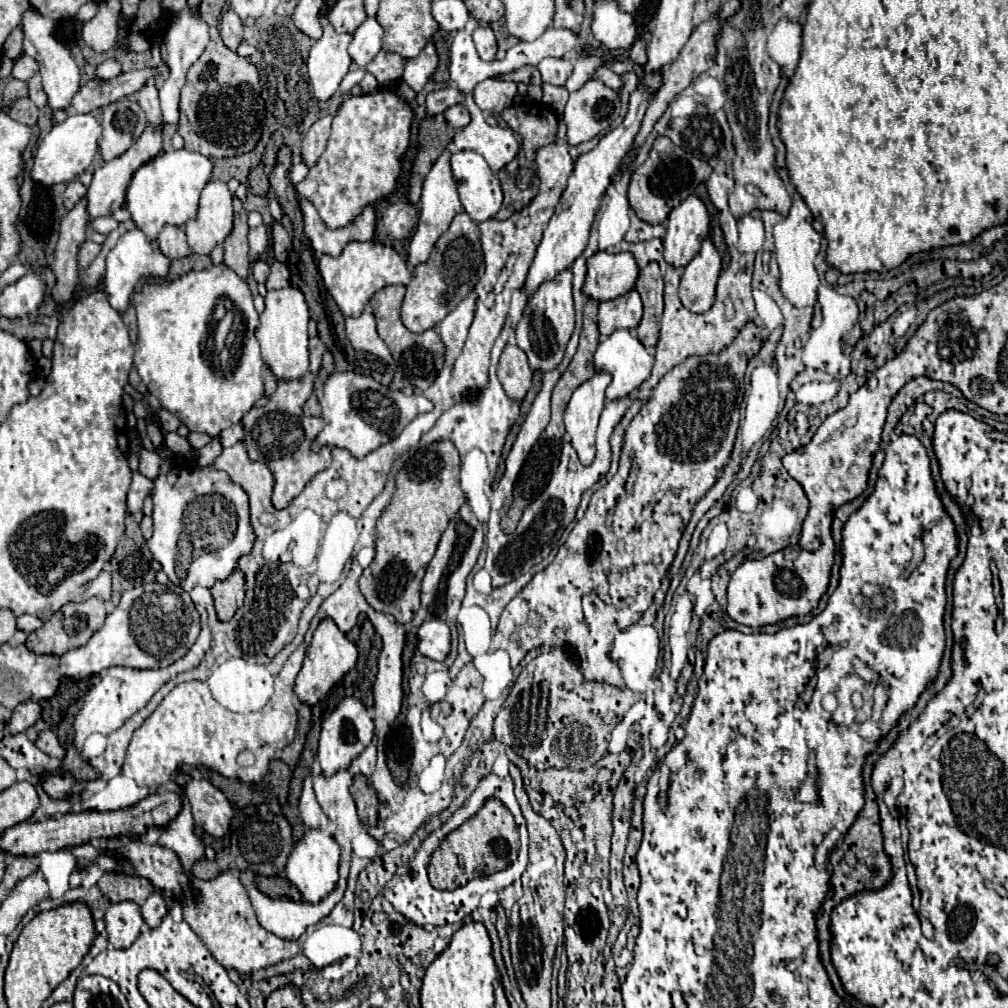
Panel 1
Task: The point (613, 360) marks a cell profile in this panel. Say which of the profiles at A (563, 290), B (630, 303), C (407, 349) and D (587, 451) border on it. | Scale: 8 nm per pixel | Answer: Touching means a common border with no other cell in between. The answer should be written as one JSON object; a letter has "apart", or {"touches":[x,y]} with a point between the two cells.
{"A":"apart","B":{"touches":[617,329]},"C":"apart","D":{"touches":[608,383]}}

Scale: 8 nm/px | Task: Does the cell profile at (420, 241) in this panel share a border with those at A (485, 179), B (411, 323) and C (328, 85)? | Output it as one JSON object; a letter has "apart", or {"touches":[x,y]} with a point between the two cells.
{"A":{"touches":[455,182]},"B":{"touches":[437,239]},"C":"apart"}

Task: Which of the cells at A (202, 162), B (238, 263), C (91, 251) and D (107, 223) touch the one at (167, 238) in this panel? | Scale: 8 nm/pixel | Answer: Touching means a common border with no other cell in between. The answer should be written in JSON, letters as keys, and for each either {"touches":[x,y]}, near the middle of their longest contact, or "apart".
{"A":{"touches":[170,224]},"B":"apart","C":"apart","D":"apart"}

